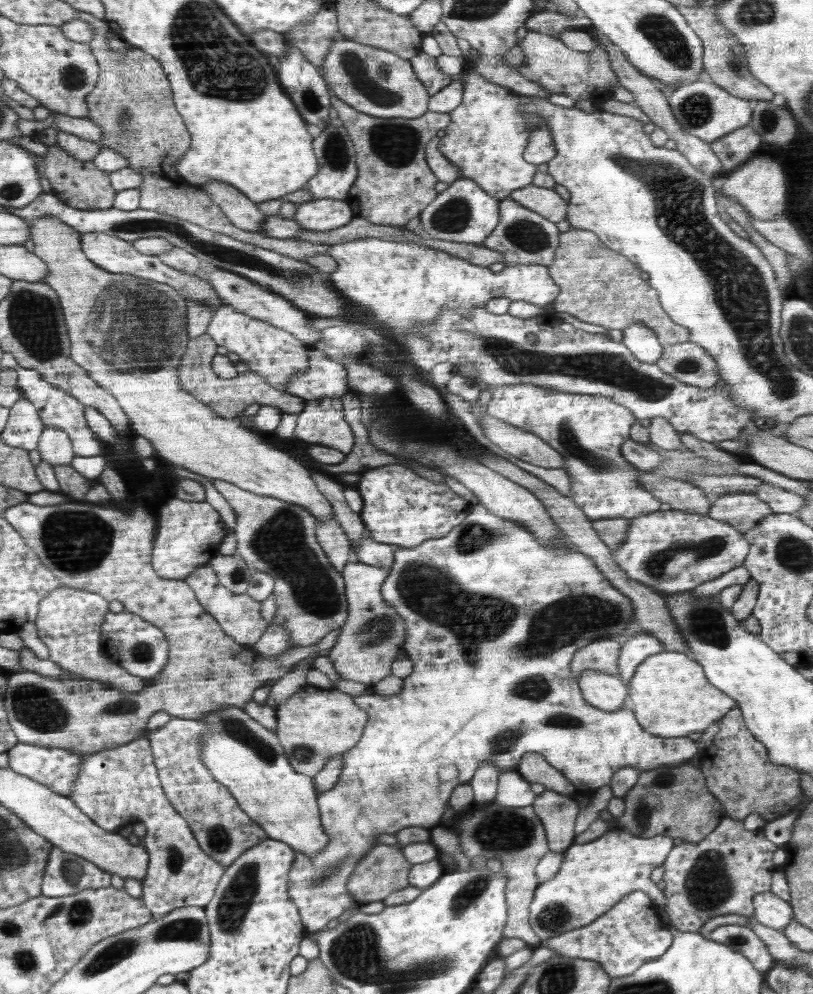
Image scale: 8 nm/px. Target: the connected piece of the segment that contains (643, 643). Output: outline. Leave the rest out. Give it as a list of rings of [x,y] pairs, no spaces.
[[[650,633],[633,635],[623,639],[620,656],[618,658],[618,669],[624,685],[632,679],[640,663],[652,654],[664,652],[662,641]]]

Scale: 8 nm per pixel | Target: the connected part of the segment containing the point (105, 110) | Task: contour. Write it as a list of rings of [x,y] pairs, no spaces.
[[[78,11],[77,18],[95,28],[94,39],[90,40],[89,45],[98,58],[100,68],[99,82],[87,98],[90,107],[87,116],[90,116],[91,125],[102,132],[102,147],[120,152],[128,160],[128,168],[142,176],[138,188],[139,208],[164,213],[295,260],[305,261],[316,254],[330,253],[328,244],[269,238],[257,232],[241,230],[226,218],[223,211],[199,187],[184,182],[176,173],[174,164],[188,150],[191,138],[176,110],[173,92],[162,65],[147,51],[136,47],[128,47],[124,54],[112,50],[111,45],[106,43],[106,32],[110,27],[103,19],[82,11]]]

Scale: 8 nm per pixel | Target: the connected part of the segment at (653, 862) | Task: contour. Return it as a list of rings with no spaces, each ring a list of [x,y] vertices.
[[[615,827],[601,837],[585,844],[572,843],[566,849],[562,868],[551,879],[536,887],[529,906],[531,929],[541,941],[556,938],[560,934],[567,933],[568,930],[578,929],[594,922],[596,918],[606,914],[616,902],[620,902],[620,898],[624,898],[636,890],[644,891],[665,916],[666,896],[664,896],[663,890],[656,885],[656,882],[651,879],[651,874],[657,866],[663,866],[663,862],[672,848],[674,848],[674,842],[673,838],[669,836],[658,835],[652,838],[640,838],[630,832],[624,832],[621,827]]]

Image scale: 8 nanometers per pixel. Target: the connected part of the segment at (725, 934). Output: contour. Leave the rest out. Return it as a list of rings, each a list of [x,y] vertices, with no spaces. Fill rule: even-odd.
[[[734,924],[720,926],[709,933],[709,938],[746,956],[763,976],[772,968],[774,958],[765,942],[752,931],[750,926]]]

